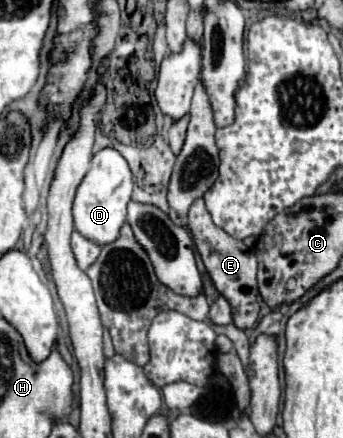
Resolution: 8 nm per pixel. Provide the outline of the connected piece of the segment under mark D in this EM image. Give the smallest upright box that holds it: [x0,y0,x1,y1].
[74,148,132,246]

